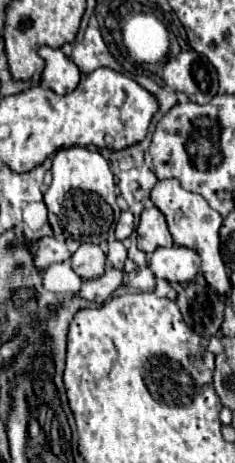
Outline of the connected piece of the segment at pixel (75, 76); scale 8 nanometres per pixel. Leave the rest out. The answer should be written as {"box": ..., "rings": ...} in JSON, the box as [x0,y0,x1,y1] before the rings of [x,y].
{"box":[38,47,80,95],"rings":[[[40,47],[38,55],[46,61],[42,81],[56,91],[58,95],[64,95],[68,91],[74,91],[78,81],[80,81],[80,71],[78,67],[62,53],[62,49],[52,49],[52,47]]]}

